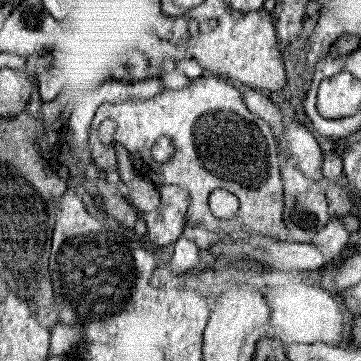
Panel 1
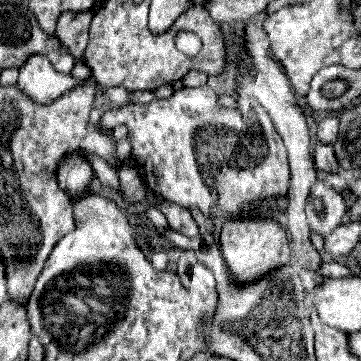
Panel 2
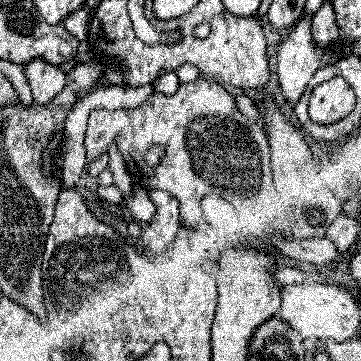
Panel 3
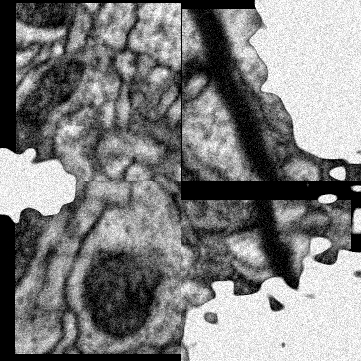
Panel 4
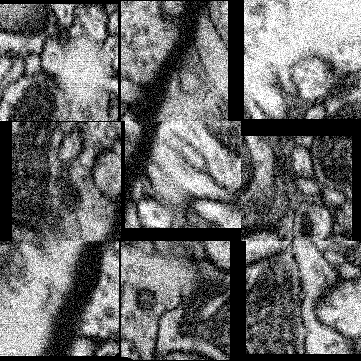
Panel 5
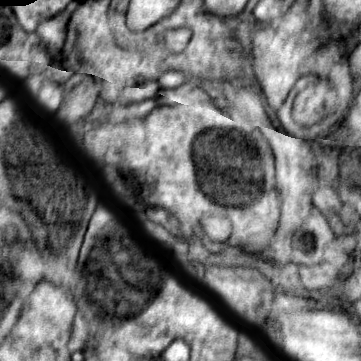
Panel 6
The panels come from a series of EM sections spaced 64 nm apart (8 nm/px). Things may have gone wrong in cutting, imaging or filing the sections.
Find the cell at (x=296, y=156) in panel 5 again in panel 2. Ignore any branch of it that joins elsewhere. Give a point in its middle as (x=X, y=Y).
(x=326, y=162)

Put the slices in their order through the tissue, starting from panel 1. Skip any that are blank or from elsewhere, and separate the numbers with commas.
1, 3, 6, 2, 5, 4

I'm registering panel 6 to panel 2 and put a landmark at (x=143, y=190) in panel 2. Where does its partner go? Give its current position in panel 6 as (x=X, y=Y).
(x=135, y=197)

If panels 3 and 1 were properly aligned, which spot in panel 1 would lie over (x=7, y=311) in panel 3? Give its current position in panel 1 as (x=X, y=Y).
(x=14, y=306)

